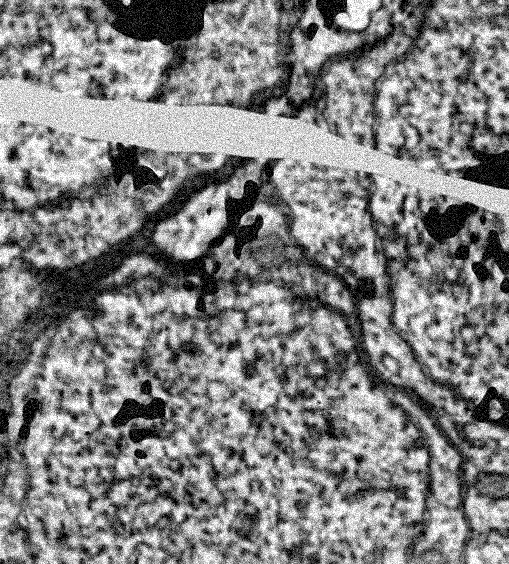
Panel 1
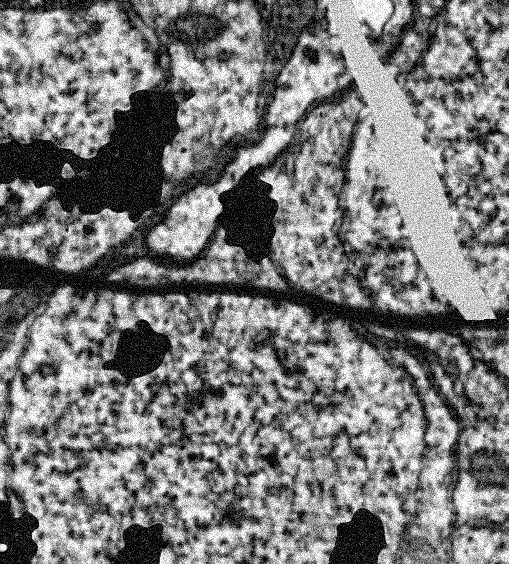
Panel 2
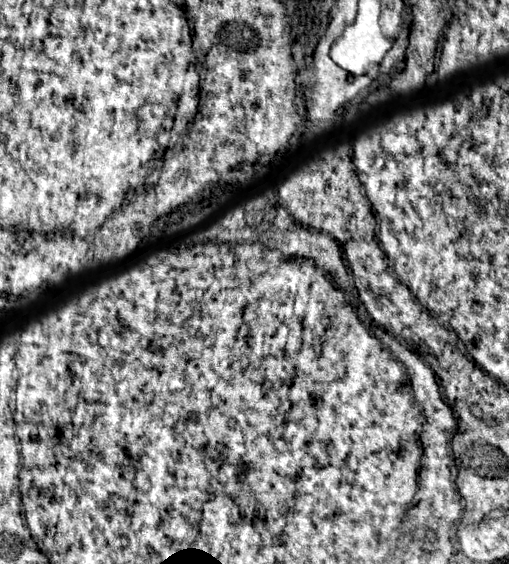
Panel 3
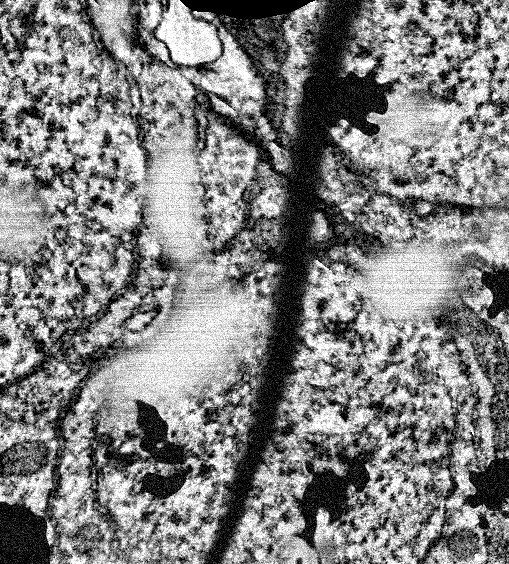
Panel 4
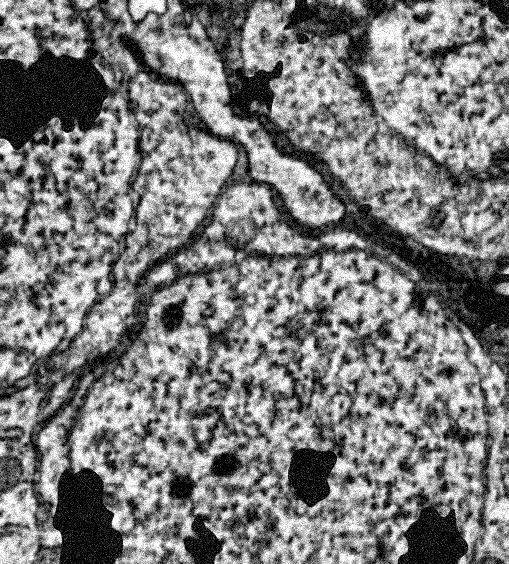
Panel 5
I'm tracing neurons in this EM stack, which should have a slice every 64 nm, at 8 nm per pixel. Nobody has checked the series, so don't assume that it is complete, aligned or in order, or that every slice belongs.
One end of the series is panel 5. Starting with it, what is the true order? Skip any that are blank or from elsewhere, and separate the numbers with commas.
5, 2, 1, 4, 3

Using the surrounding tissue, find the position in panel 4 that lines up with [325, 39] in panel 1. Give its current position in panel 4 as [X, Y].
[221, 81]

